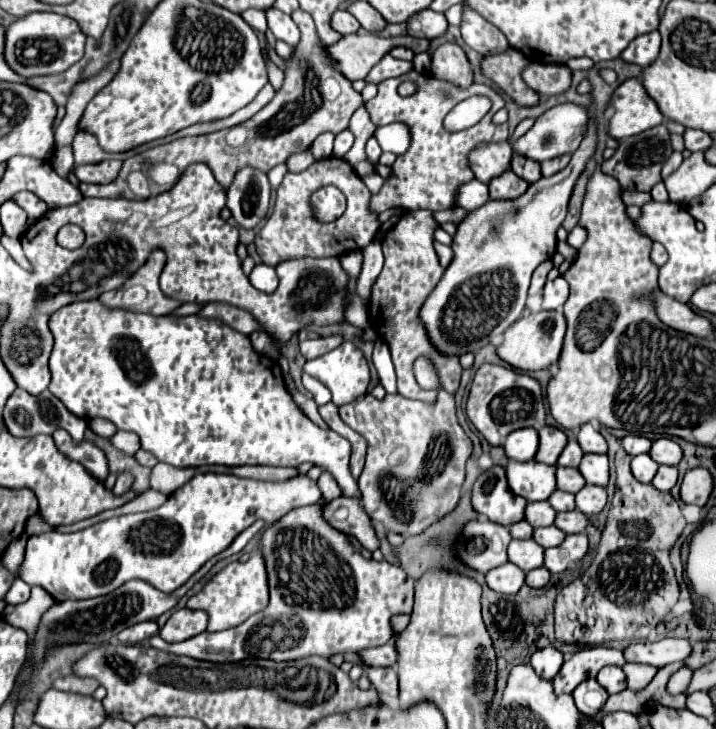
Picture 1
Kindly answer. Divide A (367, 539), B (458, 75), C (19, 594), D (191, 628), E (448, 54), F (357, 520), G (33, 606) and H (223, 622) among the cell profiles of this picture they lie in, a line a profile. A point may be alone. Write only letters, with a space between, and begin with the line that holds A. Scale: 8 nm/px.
A F
B E
C
D
G
H

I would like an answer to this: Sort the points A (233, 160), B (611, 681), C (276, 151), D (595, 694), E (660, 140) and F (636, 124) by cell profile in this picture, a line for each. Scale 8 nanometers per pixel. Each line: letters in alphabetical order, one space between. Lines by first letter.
A C
B
D
E
F

